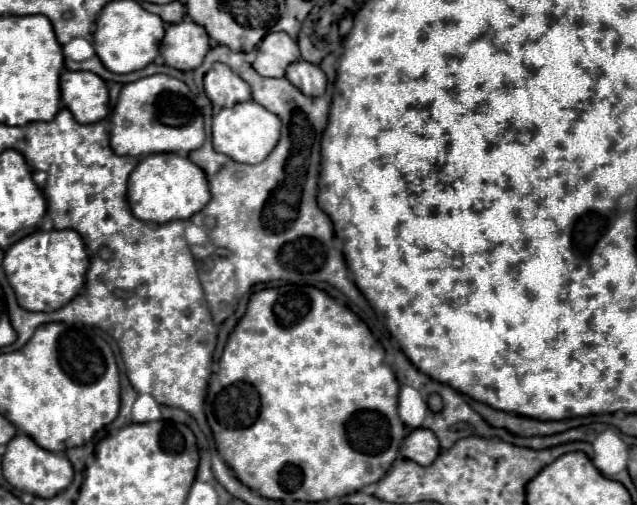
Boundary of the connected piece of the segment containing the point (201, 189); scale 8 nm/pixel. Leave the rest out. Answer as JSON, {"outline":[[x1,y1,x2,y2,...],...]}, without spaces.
{"outline":[[155,153,143,157,129,175,127,199,137,219,161,225,169,221,185,221,199,213,209,203,211,193,205,173,195,167,189,157,177,153]]}

